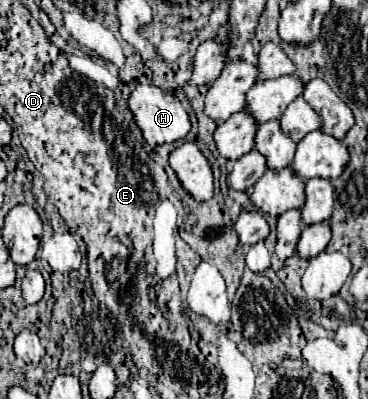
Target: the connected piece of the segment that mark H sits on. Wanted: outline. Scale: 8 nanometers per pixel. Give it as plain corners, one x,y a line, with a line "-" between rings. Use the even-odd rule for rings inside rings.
140,85
140,87
136,87
136,89
130,93
128,105
130,105
130,111
132,111
134,117
136,117
138,127
142,129
144,139
146,139
150,145
174,143
174,141
178,141
178,139
184,139
184,137
190,133
190,129
192,129
190,115
188,115
188,111
182,107
180,99
178,99
176,95
172,95
170,91
158,89
158,87
154,87
154,85

